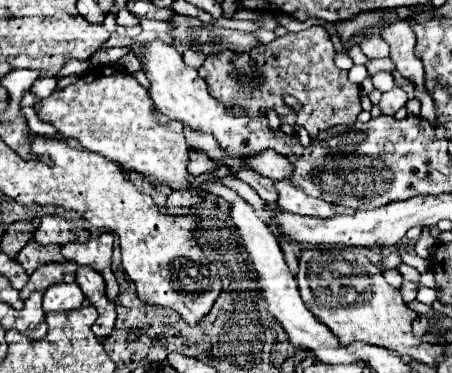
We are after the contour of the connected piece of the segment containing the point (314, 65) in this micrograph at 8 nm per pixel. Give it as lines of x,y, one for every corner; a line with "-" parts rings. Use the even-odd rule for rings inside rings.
312,26
312,28
302,30
302,32
288,32
270,44
258,44
248,54
226,50
226,52
220,52
216,56
206,56
204,64
198,68
198,74
206,80
208,92
216,100
224,102
232,114
244,114
246,112
250,118
264,118
268,110
274,110
282,122
292,124
292,126
298,124
310,132
310,138
316,138
318,132
332,128
336,124
356,122
358,114
362,112
360,86
348,82
346,72
342,72
334,64
334,56
336,56
336,50
334,50
332,40
326,34
326,30
322,26
-
286,96
294,96
302,106
298,110
290,108
284,102

